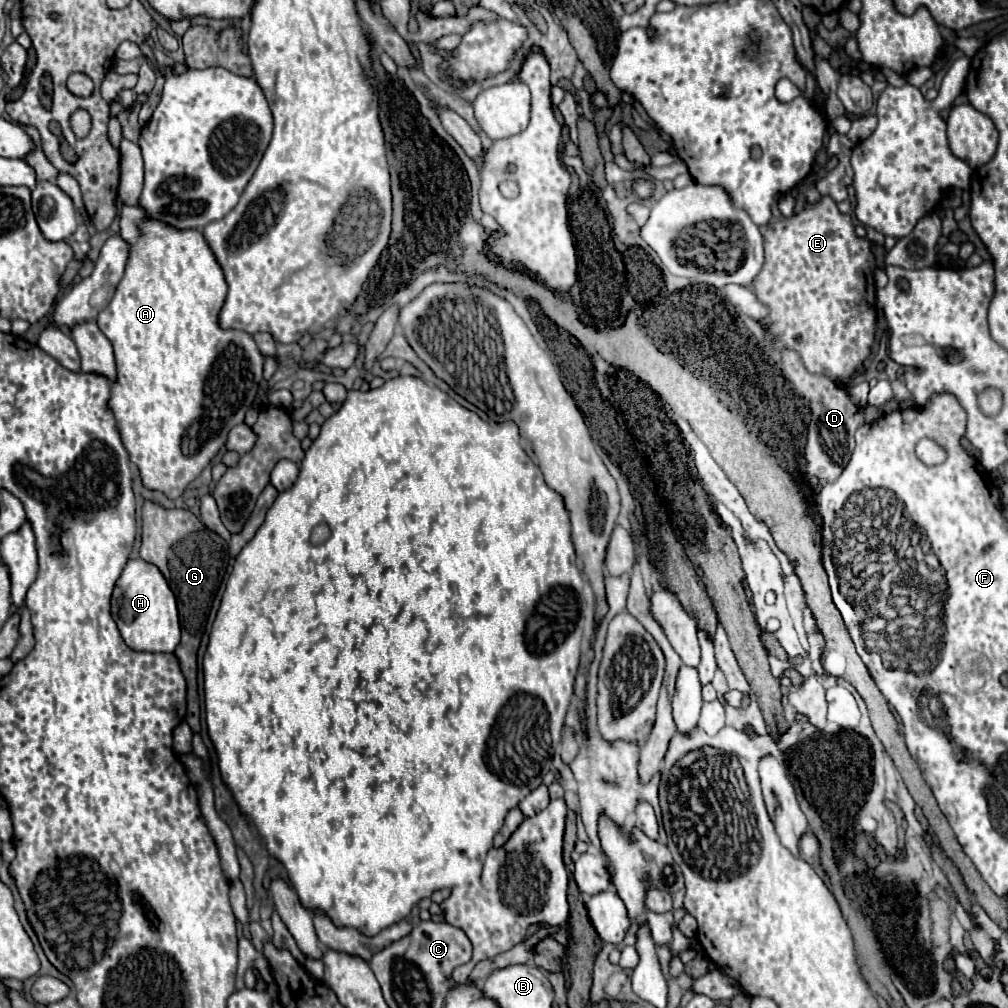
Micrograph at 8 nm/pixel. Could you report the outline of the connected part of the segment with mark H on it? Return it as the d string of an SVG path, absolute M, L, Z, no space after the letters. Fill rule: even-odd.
M128 560L112 594L112 618L132 650L174 652L180 642L180 620L176 598L162 572L144 560Z

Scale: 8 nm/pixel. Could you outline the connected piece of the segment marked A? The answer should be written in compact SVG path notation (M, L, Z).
M124 206L120 210L120 232L122 238L130 244L130 258L126 264L126 272L124 278L120 280L114 298L110 300L110 304L98 314L96 322L100 326L100 330L106 334L106 338L112 342L114 348L114 356L116 356L116 380L110 386L110 400L108 400L108 408L116 418L116 428L122 436L122 444L130 456L130 462L136 464L142 484L148 490L158 490L168 498L180 498L182 492L186 490L186 486L200 476L200 472L210 464L210 460L218 454L218 450L226 444L228 432L244 422L244 416L248 412L248 408L252 406L256 392L258 392L258 384L262 380L262 364L264 364L264 356L260 354L256 342L252 340L250 334L242 332L242 330L222 330L218 326L218 312L224 304L226 292L228 292L228 284L224 280L224 272L220 268L220 264L216 262L210 246L206 244L202 232L198 230L174 230L170 226L164 226L162 222L150 220L146 218L144 210L140 206Z

